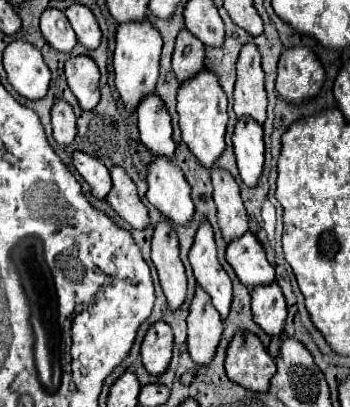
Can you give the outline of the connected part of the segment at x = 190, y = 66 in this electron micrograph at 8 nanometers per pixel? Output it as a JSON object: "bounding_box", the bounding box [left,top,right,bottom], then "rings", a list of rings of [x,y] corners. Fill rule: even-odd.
{"bounding_box":[173,29,205,83],"rings":[[[183,29],[177,35],[173,49],[173,71],[179,77],[179,83],[199,73],[205,65],[203,61],[205,61],[205,45],[191,31]]]}

